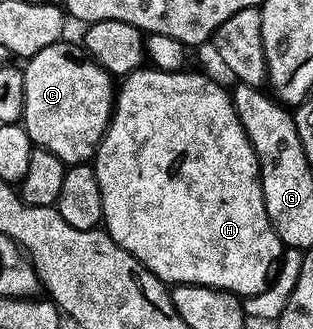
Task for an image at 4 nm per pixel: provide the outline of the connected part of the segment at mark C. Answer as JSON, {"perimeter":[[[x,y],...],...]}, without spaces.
{"perimeter":[[[62,39],[43,47],[35,56],[24,62],[25,71],[25,116],[23,124],[27,135],[39,149],[51,151],[66,166],[89,163],[97,156],[97,148],[105,134],[109,120],[113,117],[115,81],[104,67],[92,61],[80,44],[68,45]]]}

